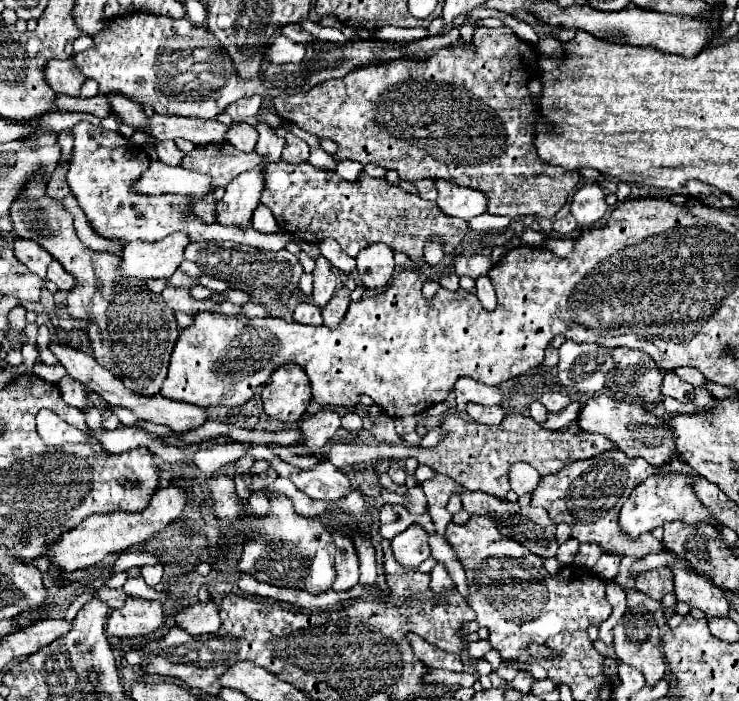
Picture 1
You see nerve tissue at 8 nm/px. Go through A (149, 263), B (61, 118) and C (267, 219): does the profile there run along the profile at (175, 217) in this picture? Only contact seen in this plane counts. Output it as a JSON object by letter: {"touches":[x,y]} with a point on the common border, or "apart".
{"A":{"touches":[160,239]},"B":{"touches":[86,121]},"C":{"touches":[263,233]}}

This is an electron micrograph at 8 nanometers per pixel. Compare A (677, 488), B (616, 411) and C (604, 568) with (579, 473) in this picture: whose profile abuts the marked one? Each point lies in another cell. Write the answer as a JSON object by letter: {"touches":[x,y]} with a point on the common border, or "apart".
{"A":{"touches":[621,508]},"B":{"touches":[637,456]},"C":{"touches":[613,552]}}

